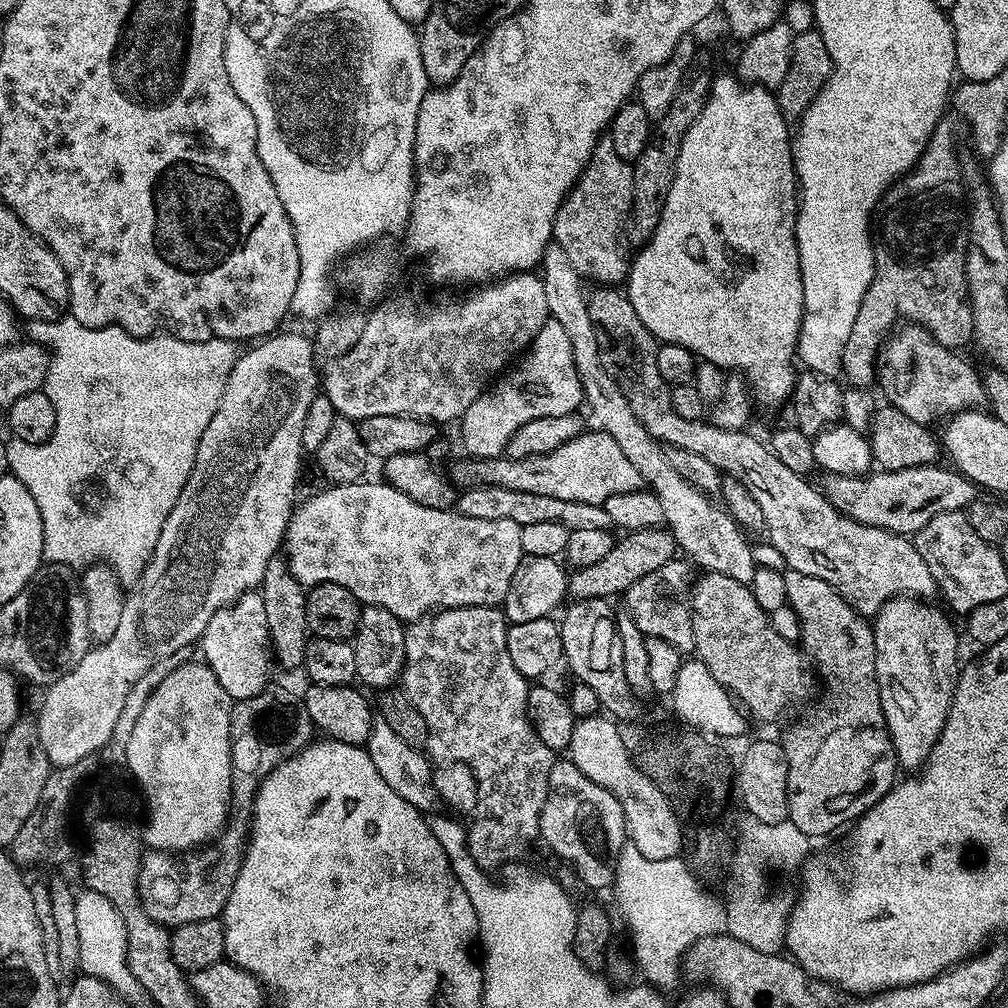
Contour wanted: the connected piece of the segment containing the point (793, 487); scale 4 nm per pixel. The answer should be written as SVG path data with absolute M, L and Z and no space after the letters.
M600 286L595 290L597 292L593 296L591 293L587 301L588 313L592 324L596 327L600 357L604 368L616 379L616 385L626 396L626 402L630 402L630 410L634 410L638 422L642 422L642 426L646 426L649 434L663 445L690 450L690 454L700 454L702 458L706 458L706 462L720 469L721 473L738 478L738 482L742 482L746 490L754 494L754 502L762 506L762 518L766 533L768 532L768 540L776 547L777 554L785 560L788 568L798 570L798 574L806 574L814 578L822 578L822 582L830 582L830 586L838 590L841 598L847 600L848 605L865 618L875 617L880 607L887 600L893 600L895 596L932 598L928 596L937 595L938 589L930 574L930 566L922 562L922 554L918 554L915 543L909 537L866 526L862 522L842 515L824 497L823 491L817 485L815 488L814 485L807 484L809 481L805 477L794 474L794 470L789 470L772 453L771 447L765 441L763 444L758 437L751 436L751 431L722 430L703 419L682 418L682 414L674 410L672 388L664 381L662 374L658 374L656 365L658 341L650 334L648 325L642 322L642 318L638 318L634 306L623 291L612 286Z

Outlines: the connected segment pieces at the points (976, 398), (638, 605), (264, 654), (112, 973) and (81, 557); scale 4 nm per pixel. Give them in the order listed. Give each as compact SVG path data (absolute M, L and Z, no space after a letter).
M908 322L900 327L881 347L876 360L876 386L879 386L889 407L900 409L911 420L926 424L932 416L946 418L958 412L981 409L987 403L979 371L976 372L957 351L942 346L919 324Z
M674 558L666 562L666 566L658 566L658 570L646 574L646 578L638 578L638 582L634 582L634 586L630 586L626 593L626 611L632 615L644 637L662 638L681 654L692 654L696 650L690 603L694 583L691 570L693 571L687 559Z
M257 591L246 592L233 604L220 608L207 623L200 639L205 663L214 670L233 701L256 697L269 683L272 655L271 640L266 626L266 608Z
M81 889L75 900L75 916L77 917L79 962L83 975L95 977L106 983L113 993L118 993L126 999L136 1002L143 999L144 991L141 984L134 978L130 970L128 958L128 942L124 919L114 910L108 898L97 891Z
M71 314L58 320L28 320L29 337L38 338L51 353L48 362L48 373L44 379L43 393L50 398L50 406L54 406L56 421L54 430L47 440L41 444L31 444L12 438L7 441L8 472L18 478L30 490L34 502L38 502L38 514L42 514L42 534L44 535L44 560L54 564L69 564L80 570L85 566L103 562L114 570L114 575L121 585L131 586L136 583L140 571L148 565L154 554L154 546L162 534L162 526L174 510L174 502L182 494L190 474L194 470L194 462L198 454L198 446L206 426L210 426L210 418L214 418L214 410L218 410L218 402L222 402L222 390L228 381L230 370L236 364L237 345L230 340L211 340L210 342L186 342L177 336L157 334L154 336L131 336L126 330L117 328L91 328L82 326Z

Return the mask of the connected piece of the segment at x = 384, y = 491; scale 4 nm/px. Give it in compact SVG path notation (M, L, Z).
M357 482L354 484L338 484L325 487L325 492L320 492L317 496L312 496L309 500L301 499L295 505L293 514L288 519L288 528L284 534L283 551L294 578L305 586L313 584L325 584L334 582L338 586L346 586L350 594L354 594L361 605L367 606L377 604L379 608L390 610L400 620L411 622L421 620L442 608L494 608L503 605L506 592L510 589L510 580L514 575L524 551L522 550L522 530L520 524L510 518L470 518L464 516L459 510L449 510L446 508L427 508L418 502L414 502L402 490L398 490L394 485L387 482L380 484L364 484Z

